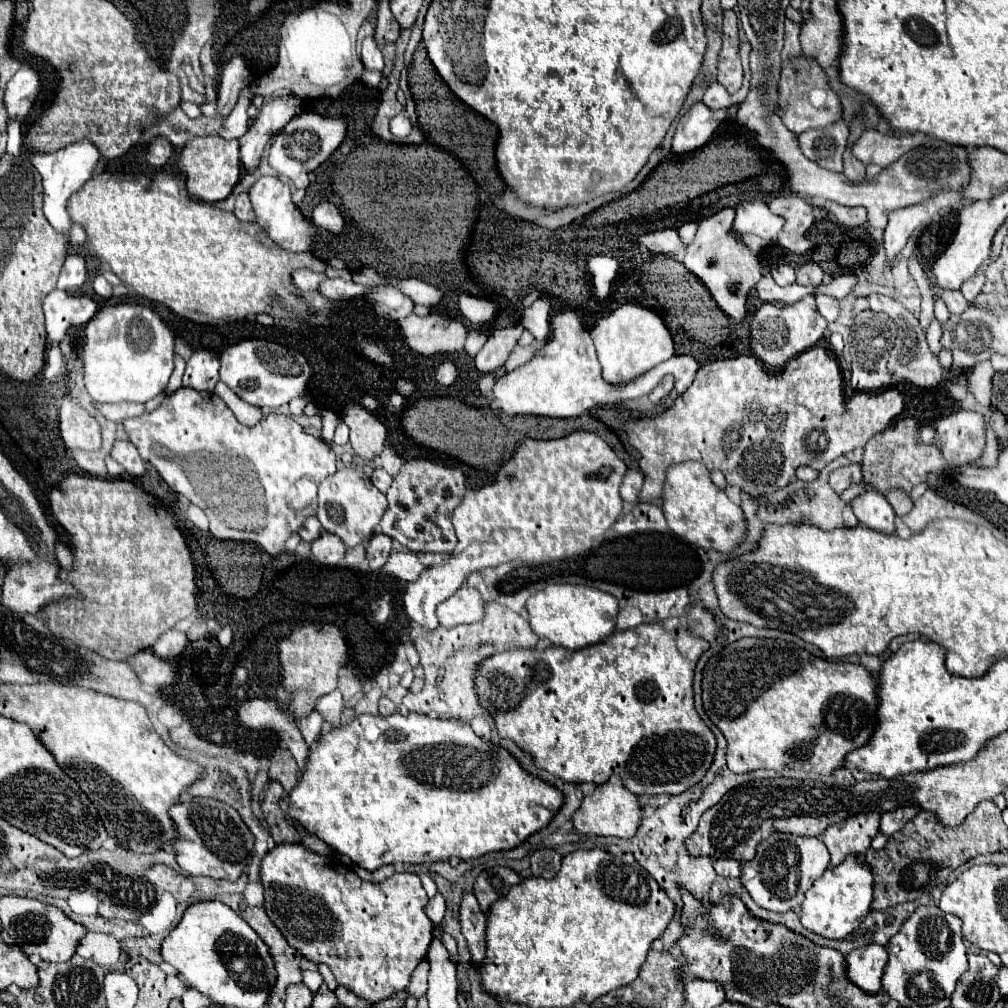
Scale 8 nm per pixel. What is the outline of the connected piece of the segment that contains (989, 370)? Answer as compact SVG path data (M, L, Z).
M988 360L976 364L976 366L972 366L968 370L966 386L968 386L968 390L972 392L976 400L980 402L982 408L990 408L992 406L992 379L994 374L995 371Z

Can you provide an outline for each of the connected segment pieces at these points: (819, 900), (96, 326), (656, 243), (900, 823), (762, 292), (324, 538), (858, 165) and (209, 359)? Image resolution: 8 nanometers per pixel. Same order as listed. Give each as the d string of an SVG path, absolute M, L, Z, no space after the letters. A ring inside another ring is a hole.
M848 856L840 866L828 868L808 890L802 902L800 922L824 938L846 938L868 916L874 900L874 884L874 870L860 856Z
M104 306L84 328L84 384L96 402L148 402L164 392L174 370L174 334L148 306Z
M666 228L660 232L650 232L638 238L640 246L646 246L652 254L668 254L674 256L676 252L686 252L686 244L682 242L680 234L674 228Z
M902 806L898 810L884 812L882 820L880 820L880 832L886 834L886 836L890 836L890 834L902 830L918 812L922 812L920 806Z
M766 274L758 284L756 284L756 292L758 298L762 302L772 302L772 304L792 304L800 298L804 298L806 294L814 292L814 286L798 286L798 284L790 284L786 288L780 288L774 278L770 274Z
M322 532L322 536L312 542L312 552L314 552L314 556L316 556L316 560L320 564L336 566L344 558L346 546L344 546L344 542L336 534Z
M846 150L846 154L844 154L844 172L842 174L854 184L862 184L866 180L866 166L860 160L852 158L850 150Z
M196 350L186 362L184 386L198 392L212 392L218 382L218 356L210 350Z

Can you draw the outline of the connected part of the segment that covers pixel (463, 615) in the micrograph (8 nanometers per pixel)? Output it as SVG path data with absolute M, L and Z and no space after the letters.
M462 586L452 598L444 600L444 626L452 628L458 624L472 624L482 620L484 602L478 590Z

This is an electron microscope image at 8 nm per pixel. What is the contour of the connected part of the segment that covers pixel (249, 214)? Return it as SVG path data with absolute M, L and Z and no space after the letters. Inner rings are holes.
M244 190L238 198L236 198L236 210L234 210L236 218L242 220L242 222L254 222L256 216L254 216L254 210L250 206L250 196L248 196L248 190Z

